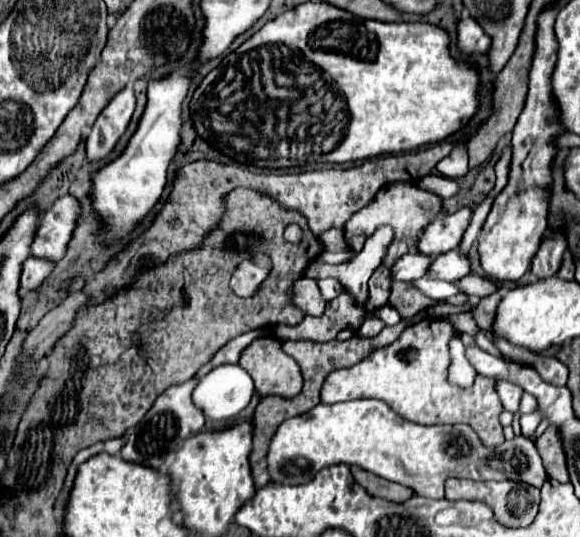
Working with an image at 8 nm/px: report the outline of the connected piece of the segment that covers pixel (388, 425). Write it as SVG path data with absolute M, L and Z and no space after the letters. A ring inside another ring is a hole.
M357 399L357 401L335 403L335 405L321 403L305 415L283 421L271 439L267 461L269 461L271 481L275 483L301 485L311 481L323 467L345 463L345 465L357 465L367 471L373 471L375 475L389 479L393 483L399 483L411 489L415 495L429 497L429 499L443 497L443 483L447 477L463 477L473 481L511 479L511 481L525 481L535 487L541 487L545 481L539 451L525 437L515 437L511 441L505 441L499 447L489 449L481 443L481 439L477 437L475 431L471 431L469 425L457 425L457 435L455 435L455 425L419 425L397 415L387 403L379 399Z

